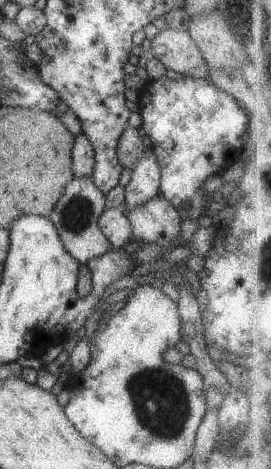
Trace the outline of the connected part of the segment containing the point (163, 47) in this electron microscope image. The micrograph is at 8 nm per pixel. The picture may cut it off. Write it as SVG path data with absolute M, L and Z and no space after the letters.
M163 29L151 41L150 52L166 69L180 76L209 79L208 65L187 31Z

